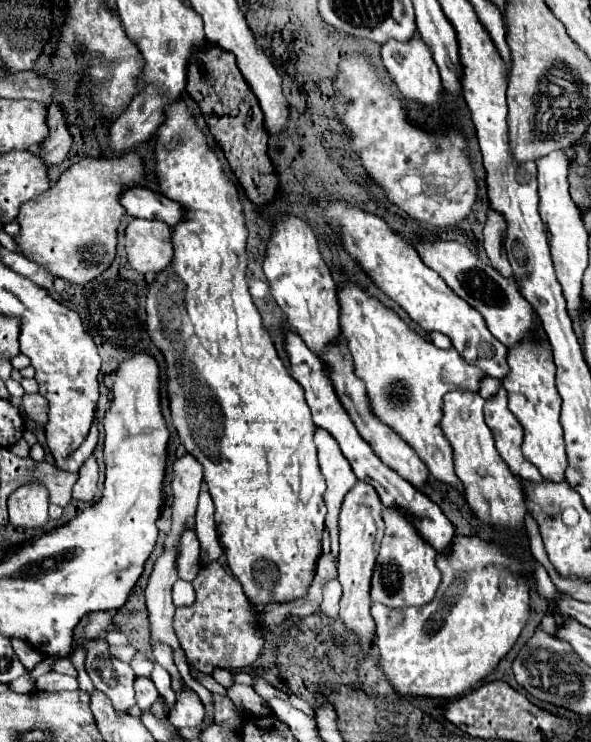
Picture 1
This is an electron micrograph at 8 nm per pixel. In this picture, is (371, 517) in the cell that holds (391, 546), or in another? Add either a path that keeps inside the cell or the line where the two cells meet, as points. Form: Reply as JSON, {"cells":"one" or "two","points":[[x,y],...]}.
{"cells":"two","points":[[371,602],[370,581],[372,578],[373,570],[375,569],[376,557],[385,531],[385,523],[383,520],[383,508]]}

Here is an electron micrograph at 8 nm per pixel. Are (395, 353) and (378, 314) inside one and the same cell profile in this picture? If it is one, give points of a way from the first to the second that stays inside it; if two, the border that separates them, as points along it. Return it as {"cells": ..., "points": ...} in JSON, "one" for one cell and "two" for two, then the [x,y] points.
{"cells":"one","points":[[382,331]]}

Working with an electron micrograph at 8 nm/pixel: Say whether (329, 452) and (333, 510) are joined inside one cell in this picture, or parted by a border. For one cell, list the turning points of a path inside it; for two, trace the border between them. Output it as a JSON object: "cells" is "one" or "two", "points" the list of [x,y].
{"cells":"one","points":[[333,479]]}

